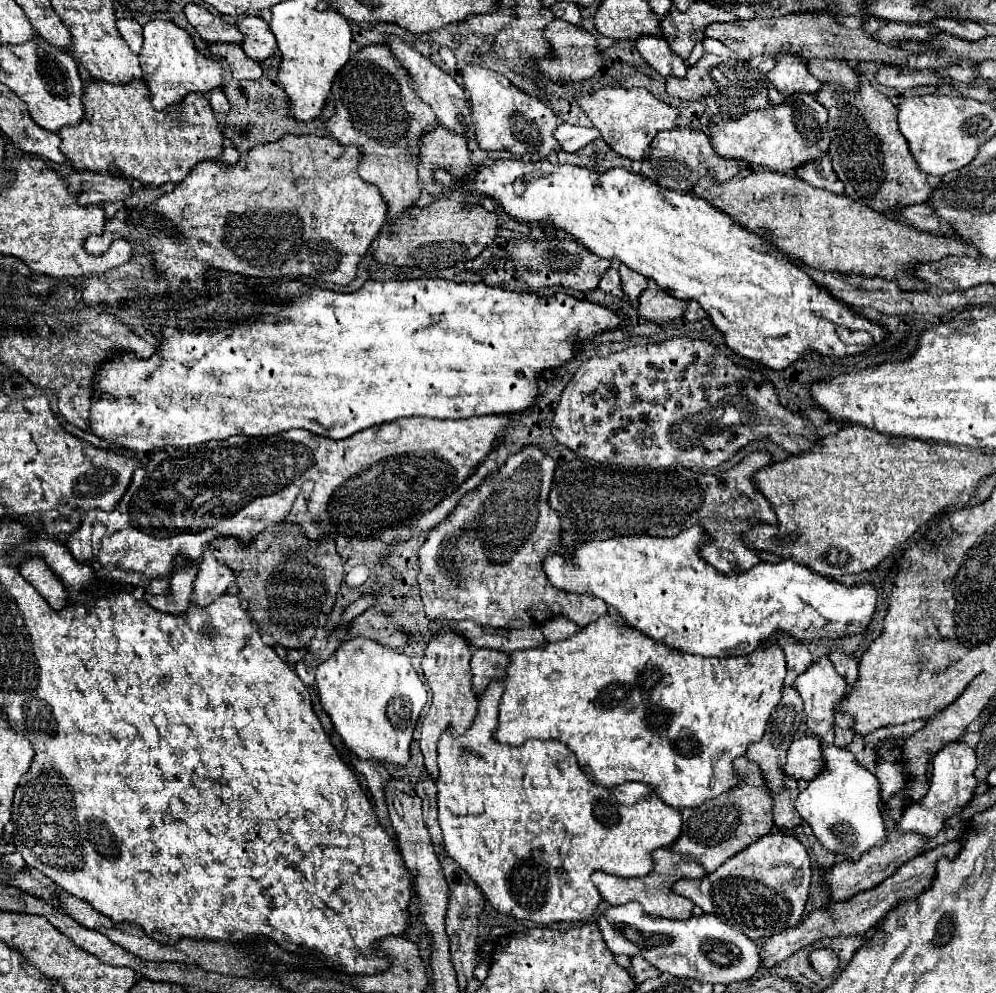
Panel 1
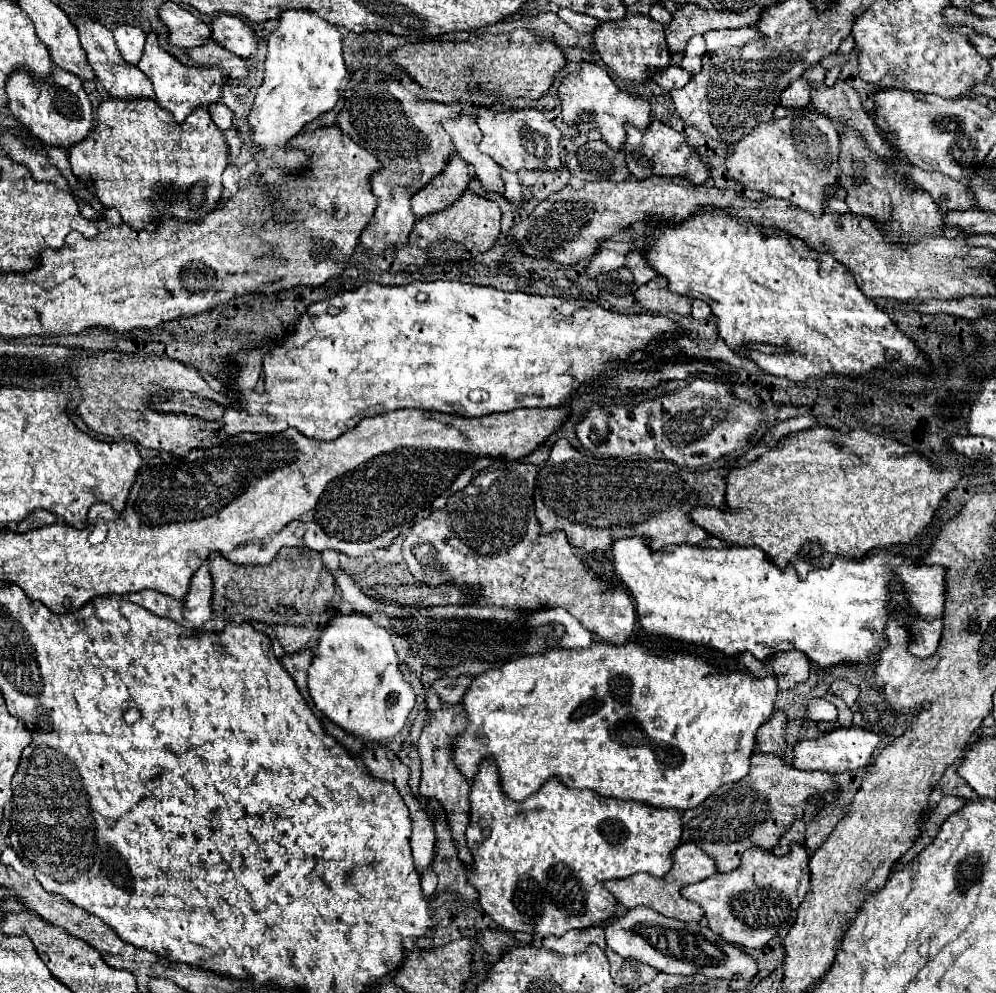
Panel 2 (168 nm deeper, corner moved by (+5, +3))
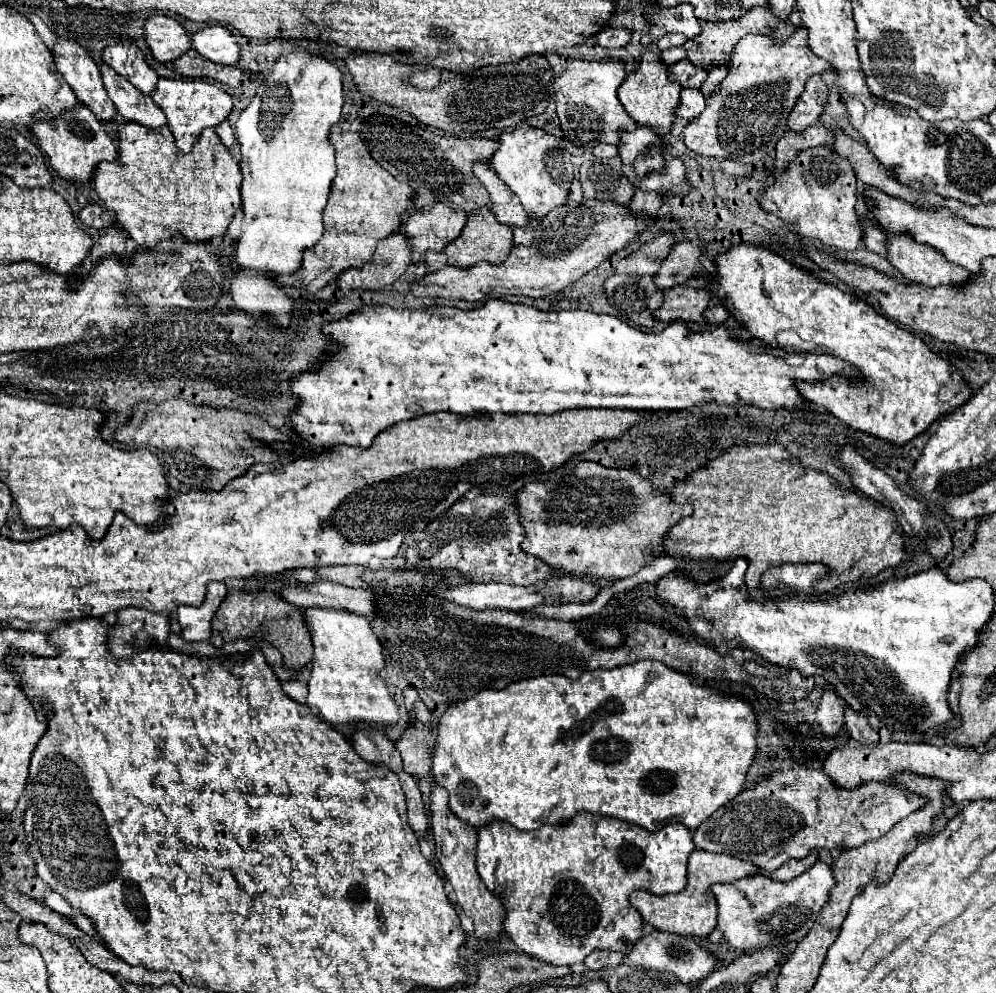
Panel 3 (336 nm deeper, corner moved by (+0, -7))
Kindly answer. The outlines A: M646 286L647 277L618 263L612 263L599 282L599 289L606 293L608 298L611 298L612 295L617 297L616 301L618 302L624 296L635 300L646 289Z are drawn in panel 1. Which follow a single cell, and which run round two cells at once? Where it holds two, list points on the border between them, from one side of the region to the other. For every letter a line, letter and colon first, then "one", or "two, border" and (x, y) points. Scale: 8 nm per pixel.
A: two, border (618, 264), (620, 288), (625, 295)

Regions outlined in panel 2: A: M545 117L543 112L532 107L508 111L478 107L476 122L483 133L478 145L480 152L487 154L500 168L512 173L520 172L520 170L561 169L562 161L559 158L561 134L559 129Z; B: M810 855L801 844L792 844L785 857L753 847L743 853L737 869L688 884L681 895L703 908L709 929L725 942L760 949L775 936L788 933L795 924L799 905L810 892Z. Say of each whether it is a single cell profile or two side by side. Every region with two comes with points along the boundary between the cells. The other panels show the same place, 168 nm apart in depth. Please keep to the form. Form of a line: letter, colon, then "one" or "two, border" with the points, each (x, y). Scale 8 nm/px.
A: one
B: one

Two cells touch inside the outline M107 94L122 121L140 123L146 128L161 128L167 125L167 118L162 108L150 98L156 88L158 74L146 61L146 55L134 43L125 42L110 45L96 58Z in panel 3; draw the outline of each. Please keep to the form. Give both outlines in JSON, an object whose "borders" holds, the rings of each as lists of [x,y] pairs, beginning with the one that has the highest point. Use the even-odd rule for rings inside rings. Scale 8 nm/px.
{"borders":[[[[134,43],[110,45],[103,49],[99,58],[144,94],[150,95],[156,88],[159,76],[146,61],[146,55]]],[[[96,58],[96,61],[107,94],[122,121],[133,121],[152,129],[167,125],[165,112],[154,103],[150,95],[139,91],[128,79],[111,69],[109,64],[103,63],[101,58]]]]}

